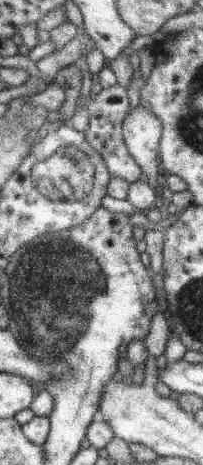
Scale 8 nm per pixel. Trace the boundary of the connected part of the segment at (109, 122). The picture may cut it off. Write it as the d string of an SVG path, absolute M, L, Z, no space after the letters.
M118 84L102 88L94 100L88 100L86 104L89 124L85 131L85 140L94 148L94 151L102 156L104 165L111 177L122 177L129 184L134 183L140 177L141 169L127 152L121 128L122 120L129 112L126 88Z

